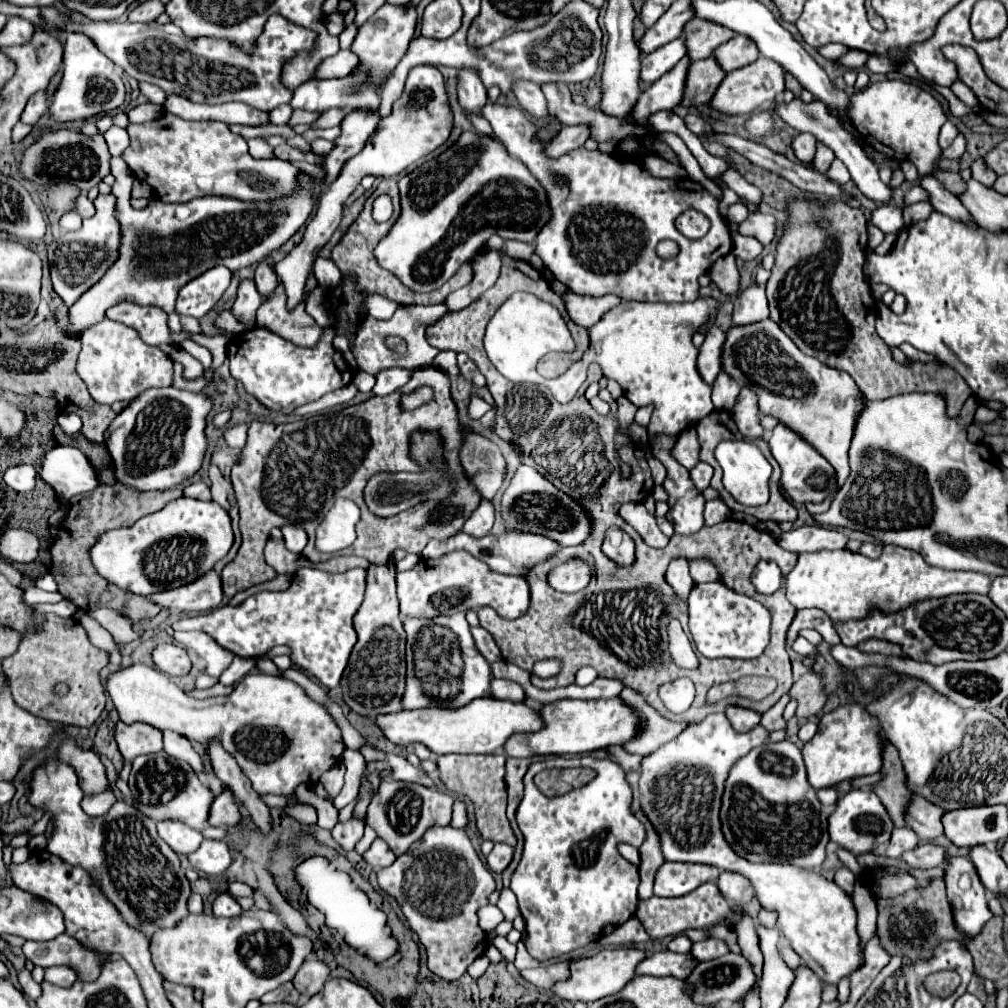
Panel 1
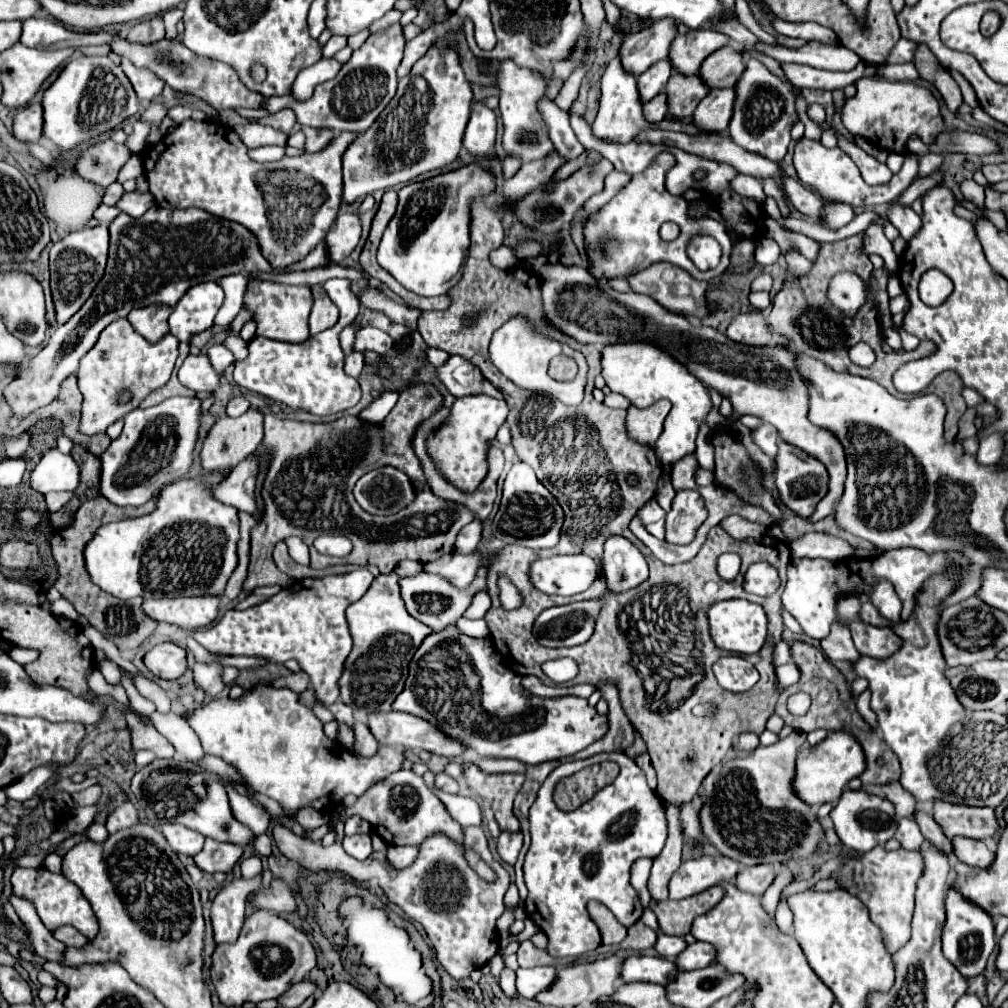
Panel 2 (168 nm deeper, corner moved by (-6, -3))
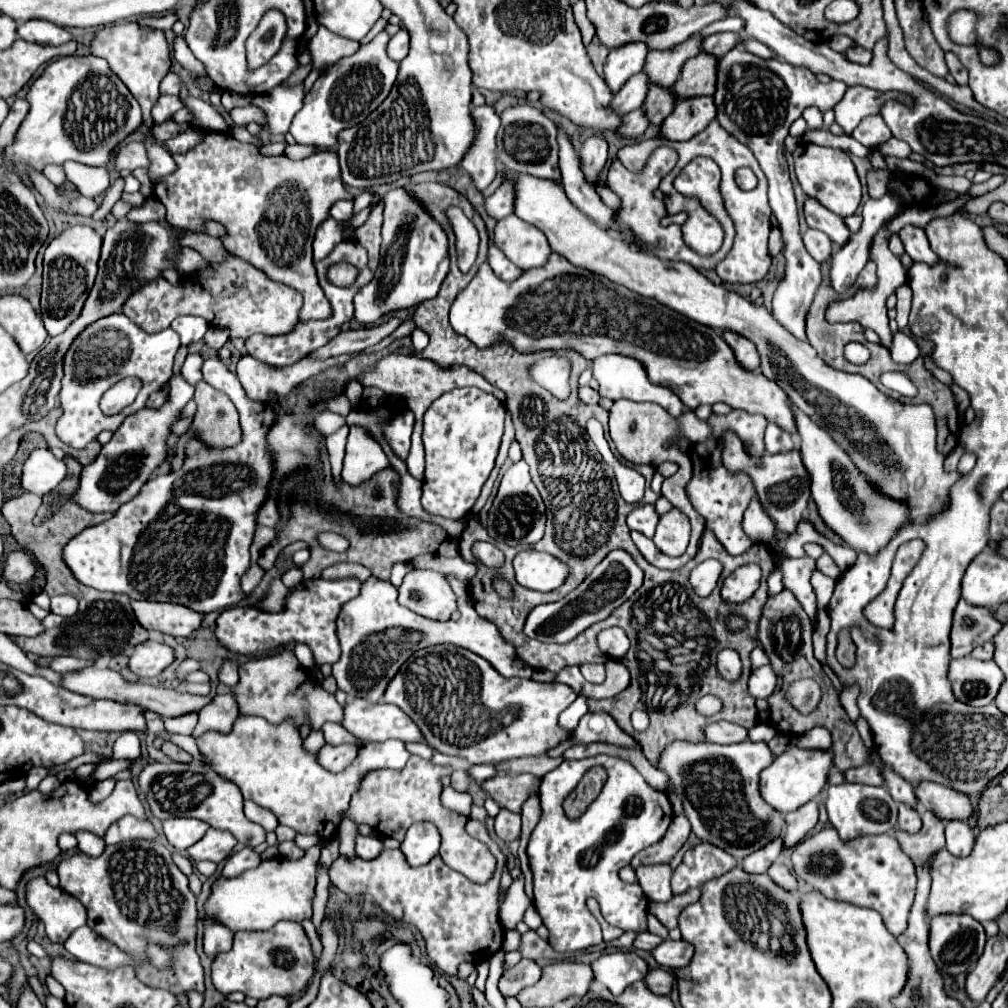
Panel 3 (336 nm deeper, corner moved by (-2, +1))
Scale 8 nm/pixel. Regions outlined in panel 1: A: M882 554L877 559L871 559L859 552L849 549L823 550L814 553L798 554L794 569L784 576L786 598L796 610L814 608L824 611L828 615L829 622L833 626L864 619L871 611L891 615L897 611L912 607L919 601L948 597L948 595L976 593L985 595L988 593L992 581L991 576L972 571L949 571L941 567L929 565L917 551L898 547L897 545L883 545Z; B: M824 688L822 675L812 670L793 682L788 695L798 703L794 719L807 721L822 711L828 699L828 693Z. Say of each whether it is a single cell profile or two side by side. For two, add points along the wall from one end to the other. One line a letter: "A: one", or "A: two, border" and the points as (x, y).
A: one
B: one

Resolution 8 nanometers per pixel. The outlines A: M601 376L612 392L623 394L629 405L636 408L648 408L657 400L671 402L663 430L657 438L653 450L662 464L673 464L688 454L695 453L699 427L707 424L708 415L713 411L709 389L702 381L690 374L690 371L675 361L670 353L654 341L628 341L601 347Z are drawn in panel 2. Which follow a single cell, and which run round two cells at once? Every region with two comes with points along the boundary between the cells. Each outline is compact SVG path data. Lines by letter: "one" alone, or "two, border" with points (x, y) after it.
A: one

